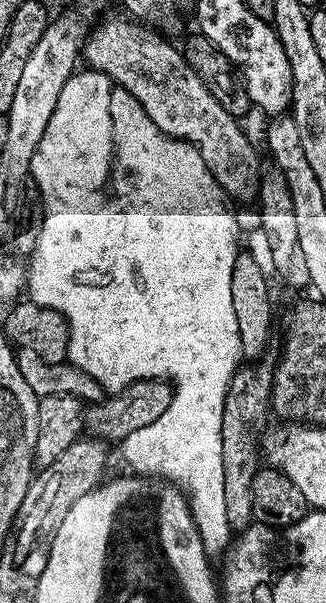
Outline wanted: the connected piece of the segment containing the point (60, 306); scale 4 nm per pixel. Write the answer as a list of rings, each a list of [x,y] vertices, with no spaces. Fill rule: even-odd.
[[[92,69],[78,70],[63,85],[63,93],[59,93],[59,105],[55,105],[55,113],[51,113],[49,126],[39,141],[37,151],[29,166],[29,175],[39,186],[39,198],[45,212],[45,220],[39,233],[39,245],[28,260],[27,295],[32,302],[43,305],[47,309],[55,309],[63,313],[69,326],[69,358],[83,373],[95,377],[106,393],[116,393],[127,389],[132,383],[144,379],[164,379],[173,385],[173,400],[167,405],[167,413],[159,417],[159,421],[151,421],[143,429],[135,429],[124,439],[125,459],[137,471],[154,471],[165,479],[174,479],[182,483],[187,502],[193,509],[193,520],[201,533],[205,552],[210,557],[221,556],[231,546],[234,531],[228,524],[226,514],[226,498],[223,495],[223,441],[220,437],[220,426],[223,425],[224,398],[228,395],[229,383],[238,371],[242,362],[241,342],[239,341],[239,321],[235,317],[235,308],[231,302],[232,266],[239,252],[237,246],[237,219],[228,207],[227,196],[215,181],[211,169],[205,167],[201,151],[194,143],[186,139],[174,139],[165,135],[147,117],[143,105],[135,101],[128,89],[120,87],[114,79],[101,71]]]

